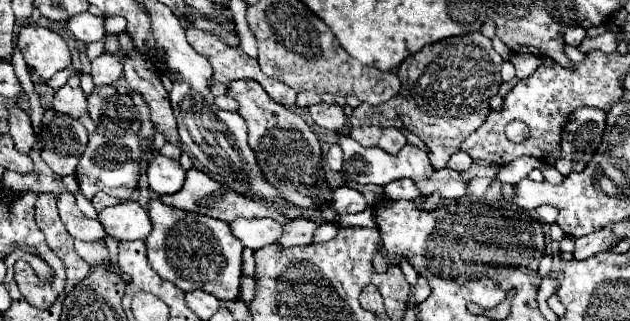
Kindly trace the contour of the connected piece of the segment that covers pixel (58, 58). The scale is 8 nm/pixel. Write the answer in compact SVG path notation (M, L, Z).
M25 25L17 35L17 47L21 49L27 65L49 81L57 71L71 65L71 51L67 41L57 33L41 25Z

